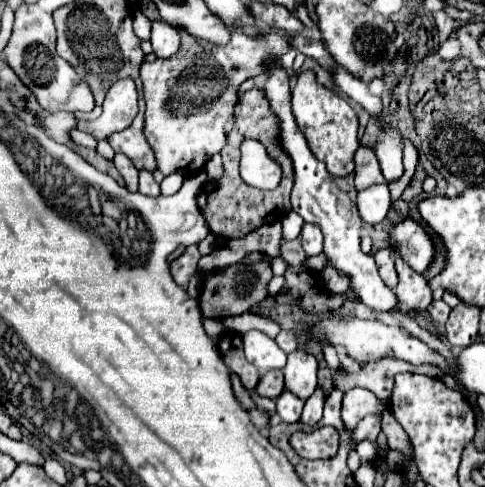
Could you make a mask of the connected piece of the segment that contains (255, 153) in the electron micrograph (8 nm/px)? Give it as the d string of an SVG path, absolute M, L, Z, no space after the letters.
M244 139L240 175L250 187L274 189L280 183L280 165L268 157L268 153L260 141Z

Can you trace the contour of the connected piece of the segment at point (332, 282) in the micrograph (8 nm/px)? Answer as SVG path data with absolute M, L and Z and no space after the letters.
M326 267L322 271L322 279L324 279L324 285L330 289L330 293L346 293L348 291L348 279L344 279L338 271L332 271L330 267Z

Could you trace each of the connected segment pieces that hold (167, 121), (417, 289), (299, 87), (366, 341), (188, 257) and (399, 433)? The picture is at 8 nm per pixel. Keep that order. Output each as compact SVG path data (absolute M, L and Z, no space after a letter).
M274 29L268 31L268 39L248 39L246 35L240 35L238 31L232 31L232 43L228 47L200 47L196 39L188 39L184 31L180 53L168 57L168 59L156 59L152 63L144 61L140 67L140 77L144 85L144 99L146 99L146 115L144 115L144 135L148 139L148 145L152 147L156 155L156 165L164 175L170 175L174 171L184 173L190 169L190 173L202 171L202 167L210 161L212 155L220 153L226 143L226 131L224 123L234 113L234 107L238 103L238 85L250 77L260 75L260 55L272 47L276 55L284 55L288 47L288 35L280 37Z
M396 251L396 271L400 277L400 283L396 287L396 297L400 299L400 307L404 311L426 311L432 303L432 289L428 287L428 281L424 275L416 273Z
M304 71L304 73L298 75L296 87L294 87L294 91L292 91L292 111L294 111L294 115L296 115L298 123L300 123L300 129L302 129L304 135L306 135L306 141L308 141L310 151L314 153L314 157L316 157L318 161L326 163L326 169L328 169L334 177L346 177L346 175L350 175L350 173L354 171L354 153L356 153L356 149L360 147L360 141L358 141L358 117L356 117L356 113L352 111L352 107L350 107L342 97L338 97L336 91L332 91L332 89L328 89L328 87L322 87L322 85L316 81L316 77L314 77L312 71Z
M354 317L354 319L348 319L348 321L338 321L338 323L334 323L334 321L326 319L326 321L316 323L316 325L312 327L312 335L318 337L320 341L328 341L328 343L332 343L332 345L344 345L348 357L354 359L354 361L360 361L360 363L364 363L364 361L368 361L368 359L382 359L382 355L388 355L390 349L392 349L392 353L394 353L396 357L400 357L400 359L404 359L404 361L408 361L408 363L412 363L412 365L432 363L432 365L438 365L444 373L450 373L446 361L444 361L436 351L432 351L432 349L430 349L428 345L424 345L420 339L410 337L410 335L404 335L398 327L386 325L386 323L382 323L382 321L364 321L364 319L356 319L356 317Z
M188 245L186 251L184 251L178 259L174 259L174 261L170 263L172 277L174 277L174 281L176 281L178 285L182 285L182 287L188 285L190 277L198 271L198 261L200 261L200 257L202 257L202 255L200 255L200 251L198 251L198 245Z
M388 409L382 415L382 431L388 437L390 449L396 449L396 451L400 451L404 455L404 469L408 469L408 465L410 465L410 453L412 453L410 437L406 435L406 431L402 429L402 425L394 419L394 415Z

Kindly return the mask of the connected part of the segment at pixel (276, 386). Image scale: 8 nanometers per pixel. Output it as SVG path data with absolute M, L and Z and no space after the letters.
M266 371L254 389L260 397L276 399L284 391L284 373L282 371Z

